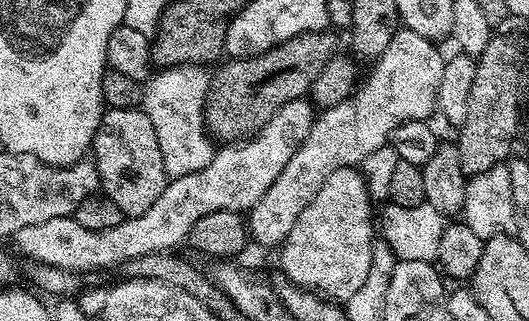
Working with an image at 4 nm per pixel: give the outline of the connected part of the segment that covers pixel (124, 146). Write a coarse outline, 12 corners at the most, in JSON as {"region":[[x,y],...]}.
{"region":[[107,108],[92,160],[123,218],[168,180],[152,119]]}

